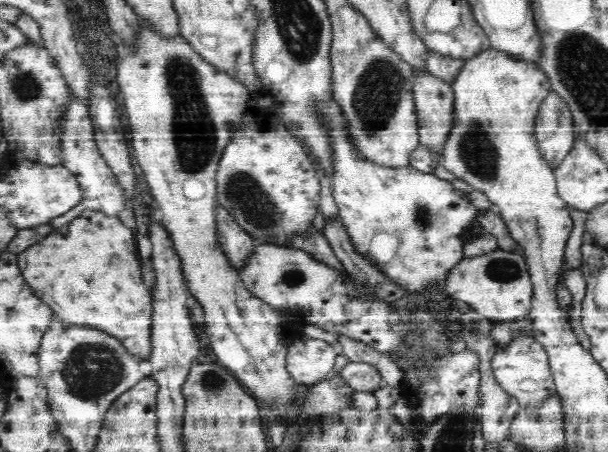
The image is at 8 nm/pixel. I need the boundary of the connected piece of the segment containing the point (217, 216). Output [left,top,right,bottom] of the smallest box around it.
[213,203,254,269]

